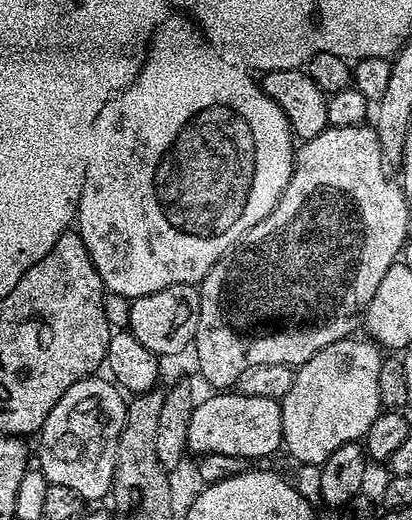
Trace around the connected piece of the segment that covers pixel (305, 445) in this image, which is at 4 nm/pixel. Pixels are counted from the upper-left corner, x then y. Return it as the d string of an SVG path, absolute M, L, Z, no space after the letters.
M368 338L340 339L296 368L291 389L279 400L283 433L281 442L301 463L320 465L339 445L364 440L371 421L383 408L379 401L379 365L383 351Z

